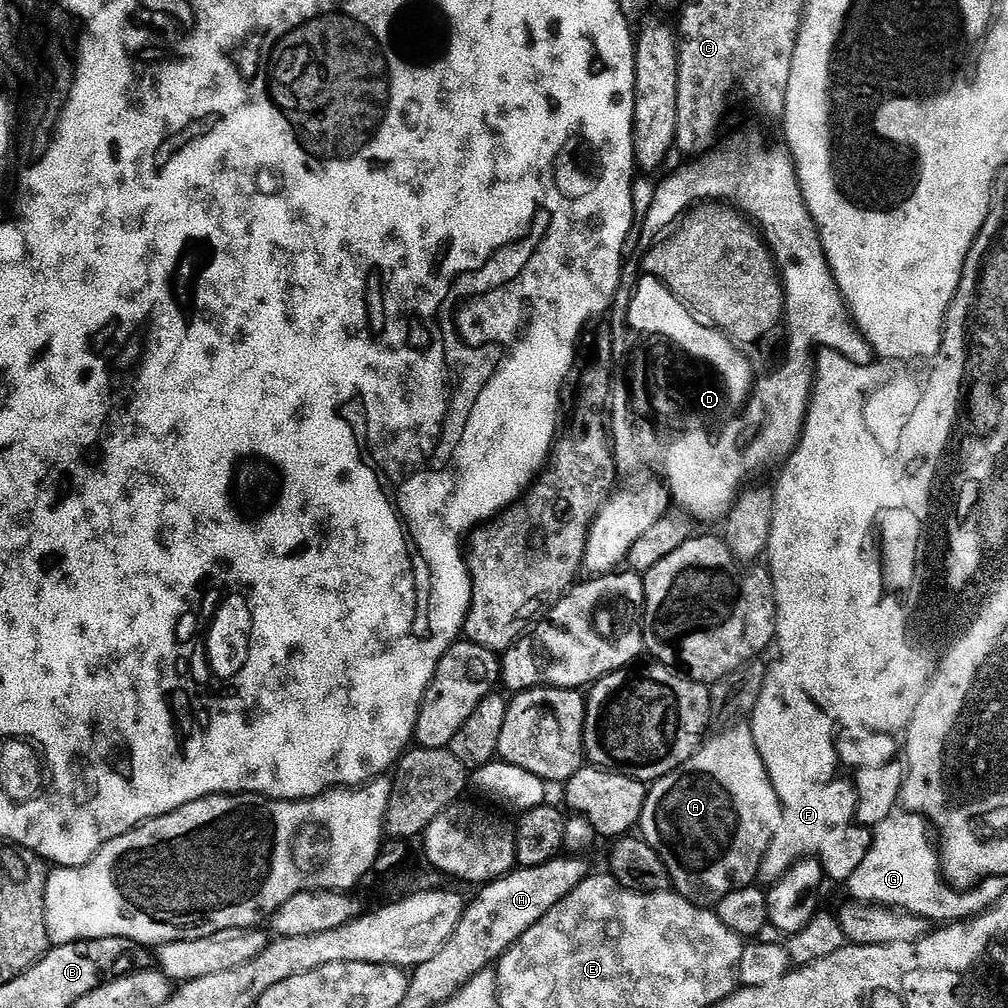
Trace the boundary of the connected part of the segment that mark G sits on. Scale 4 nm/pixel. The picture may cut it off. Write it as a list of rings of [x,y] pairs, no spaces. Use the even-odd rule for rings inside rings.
[[[900,810],[888,816],[880,824],[875,825],[869,852],[860,867],[854,871],[854,874],[846,883],[846,889],[856,900],[854,902],[864,906],[894,909],[912,916],[918,916],[929,922],[938,920],[940,924],[971,919],[976,912],[974,900],[970,897],[970,894],[961,894],[945,880],[939,851],[933,839],[931,842],[930,836],[932,838],[928,822],[915,812]]]

